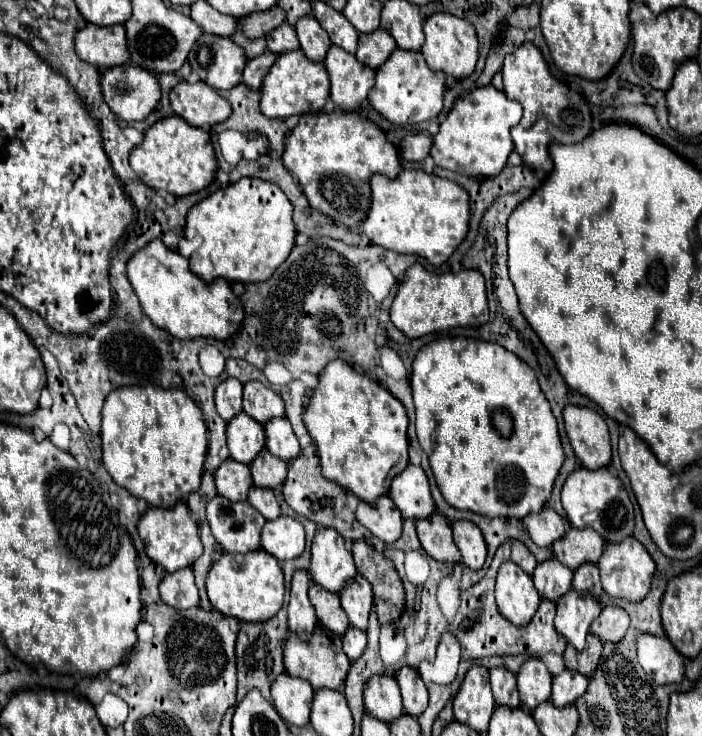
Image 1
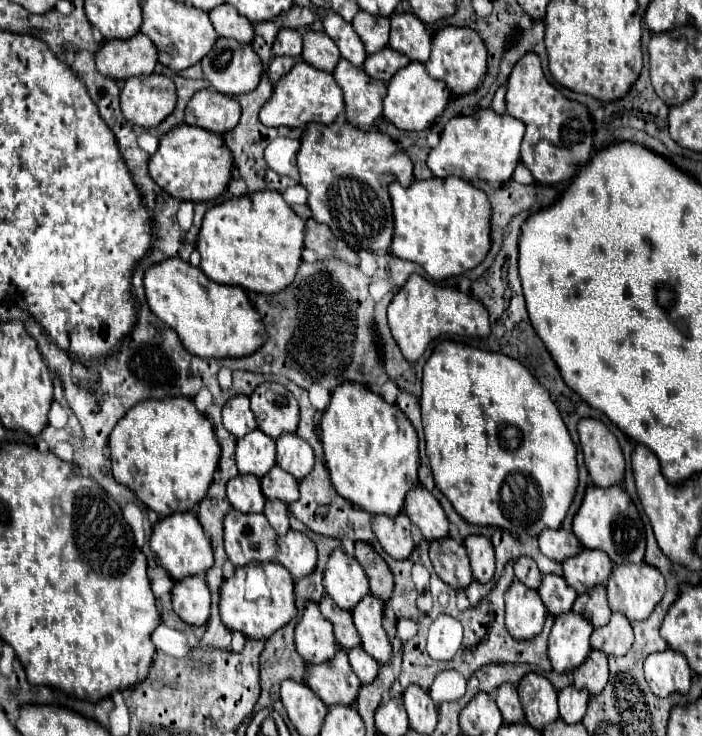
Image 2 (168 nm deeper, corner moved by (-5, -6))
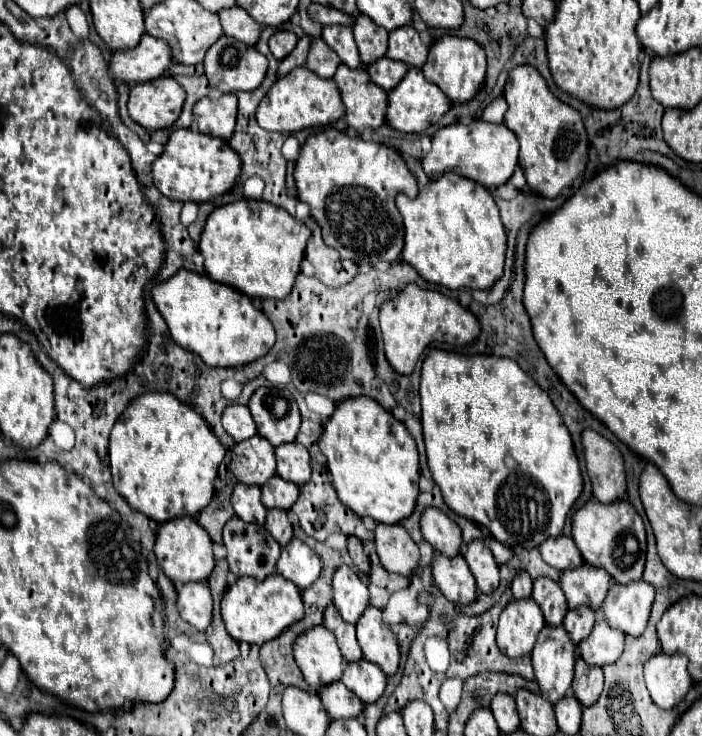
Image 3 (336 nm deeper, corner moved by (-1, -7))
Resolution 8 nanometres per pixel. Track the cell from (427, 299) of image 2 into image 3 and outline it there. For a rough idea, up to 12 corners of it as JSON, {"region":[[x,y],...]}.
{"region":[[407,285],[381,305],[387,361],[413,373],[429,343],[481,327],[459,301]]}

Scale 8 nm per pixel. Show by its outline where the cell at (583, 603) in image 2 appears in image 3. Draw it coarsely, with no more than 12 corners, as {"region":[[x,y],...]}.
{"region":[[591,607],[567,611],[563,629],[579,645],[595,623]]}

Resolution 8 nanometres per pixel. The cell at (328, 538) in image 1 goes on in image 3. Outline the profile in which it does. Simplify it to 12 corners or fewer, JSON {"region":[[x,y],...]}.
{"region":[[351,567],[333,577],[333,605],[347,623],[369,607],[369,589]]}

